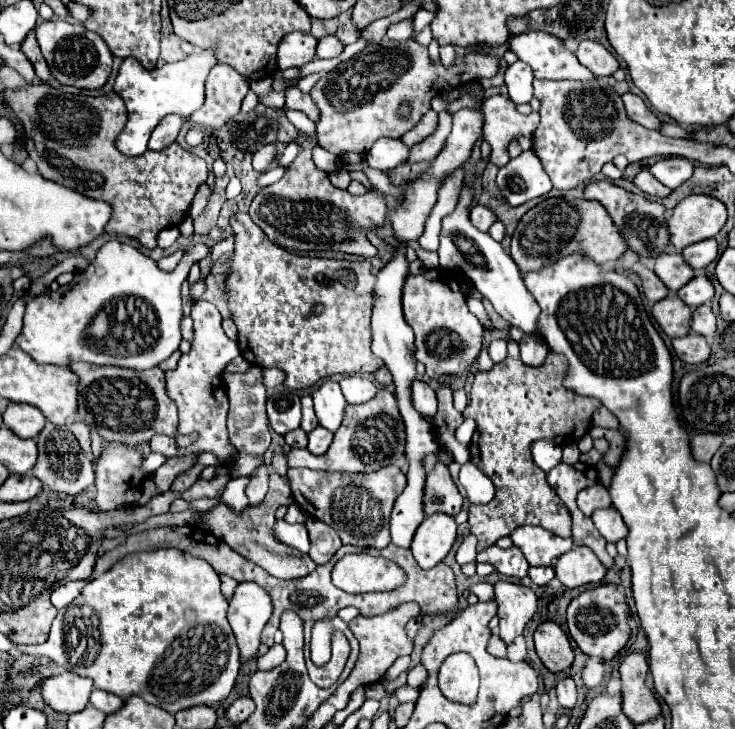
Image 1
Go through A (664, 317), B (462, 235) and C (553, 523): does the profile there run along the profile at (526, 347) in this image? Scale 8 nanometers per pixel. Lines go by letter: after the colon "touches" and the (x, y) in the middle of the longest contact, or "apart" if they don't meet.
A: apart
B: touches (534, 336)
C: touches (528, 363)

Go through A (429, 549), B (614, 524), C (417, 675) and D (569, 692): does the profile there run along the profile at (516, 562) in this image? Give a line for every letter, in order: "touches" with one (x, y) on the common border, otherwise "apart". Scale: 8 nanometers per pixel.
A: apart
B: apart
C: apart
D: apart

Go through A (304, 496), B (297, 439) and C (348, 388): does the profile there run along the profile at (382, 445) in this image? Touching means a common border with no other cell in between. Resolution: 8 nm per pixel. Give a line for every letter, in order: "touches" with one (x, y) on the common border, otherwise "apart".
A: touches (343, 471)
B: touches (299, 448)
C: touches (365, 401)

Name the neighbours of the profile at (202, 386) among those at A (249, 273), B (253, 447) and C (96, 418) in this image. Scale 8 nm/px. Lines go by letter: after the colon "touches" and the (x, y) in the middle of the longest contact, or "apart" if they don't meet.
A: touches (238, 347)
B: touches (227, 412)
C: touches (173, 402)

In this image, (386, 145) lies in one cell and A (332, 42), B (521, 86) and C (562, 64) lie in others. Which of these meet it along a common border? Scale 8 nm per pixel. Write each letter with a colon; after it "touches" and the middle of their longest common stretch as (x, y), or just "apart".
A: apart
B: apart
C: apart

